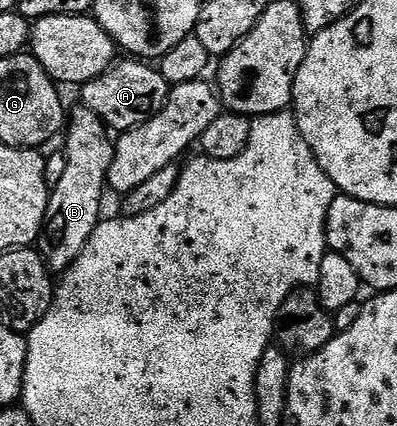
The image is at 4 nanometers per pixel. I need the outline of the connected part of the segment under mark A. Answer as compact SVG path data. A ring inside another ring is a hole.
M143 60L116 61L110 70L101 76L84 82L81 87L82 105L88 106L112 131L122 132L145 124L157 112L161 112L171 95L171 86L154 65Z

